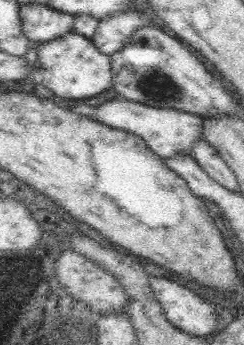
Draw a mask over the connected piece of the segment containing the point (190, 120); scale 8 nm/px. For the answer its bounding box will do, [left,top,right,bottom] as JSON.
[95,98,204,160]

